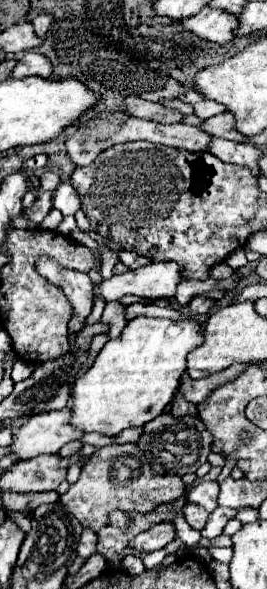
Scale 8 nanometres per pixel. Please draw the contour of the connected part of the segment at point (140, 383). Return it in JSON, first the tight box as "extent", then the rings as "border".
{"extent":[70,316,202,436],"border":[[[138,316],[128,322],[118,340],[108,340],[88,372],[74,382],[70,396],[72,428],[114,436],[126,428],[142,426],[164,412],[172,402],[186,370],[186,356],[202,342],[196,320],[162,320]]]}

